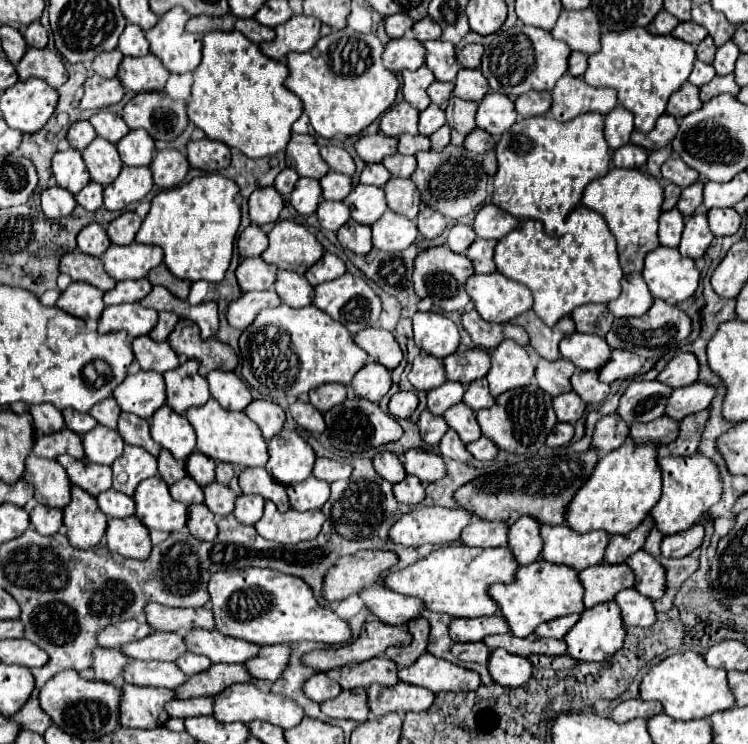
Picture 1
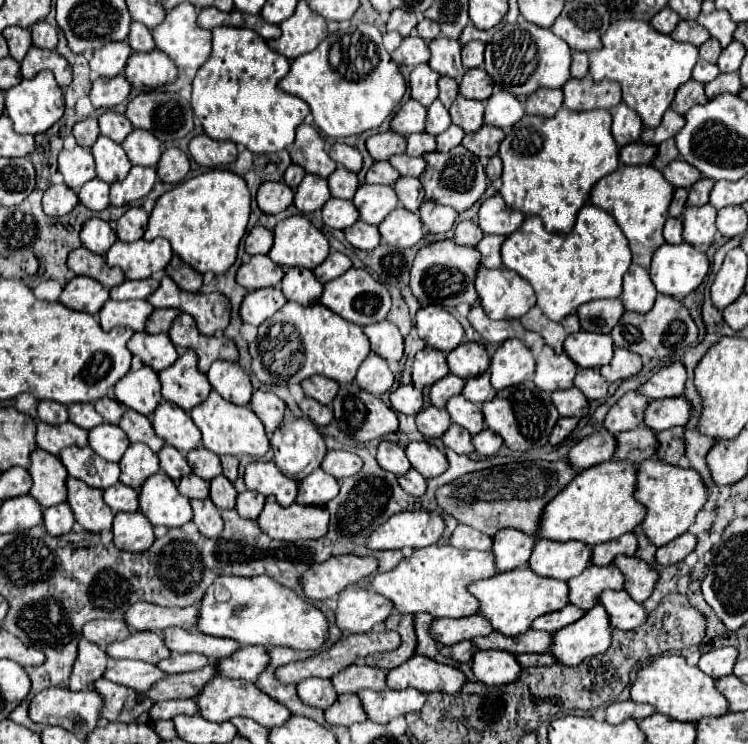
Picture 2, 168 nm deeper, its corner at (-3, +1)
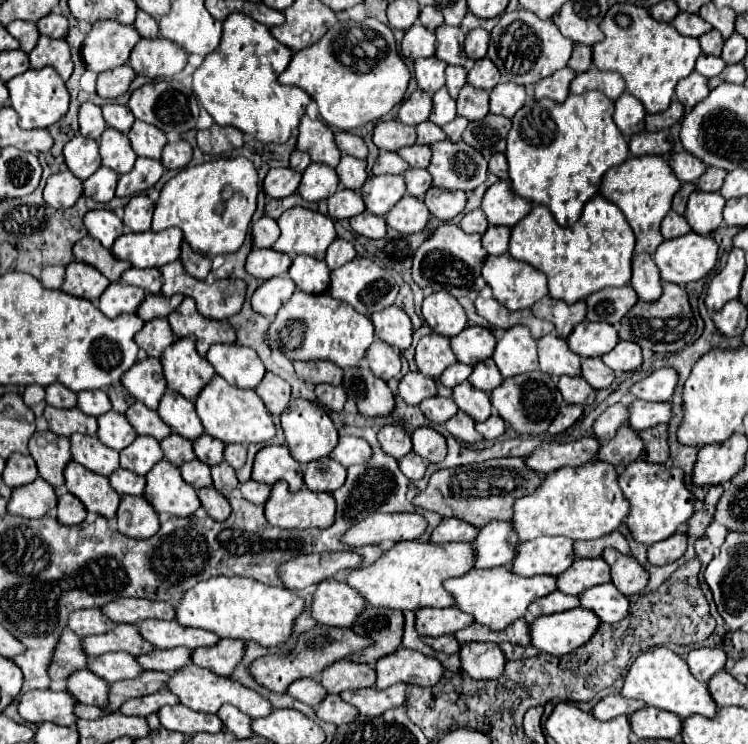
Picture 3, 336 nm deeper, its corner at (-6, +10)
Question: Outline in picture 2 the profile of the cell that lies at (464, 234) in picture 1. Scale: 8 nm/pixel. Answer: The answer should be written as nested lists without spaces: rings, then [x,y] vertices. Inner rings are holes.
[[[464,220],[454,230],[454,242],[460,246],[476,246],[482,240],[482,230],[474,220]]]

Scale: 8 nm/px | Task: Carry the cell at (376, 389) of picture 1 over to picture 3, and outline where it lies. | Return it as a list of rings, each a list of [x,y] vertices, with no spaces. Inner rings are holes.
[[[377,339],[377,341],[371,343],[371,347],[367,349],[365,359],[367,359],[367,363],[369,363],[369,369],[371,369],[377,377],[381,377],[381,379],[385,379],[385,381],[389,381],[391,377],[395,377],[395,375],[399,373],[399,369],[401,369],[399,353],[395,353],[393,347],[387,345],[387,343],[381,341],[381,339]]]

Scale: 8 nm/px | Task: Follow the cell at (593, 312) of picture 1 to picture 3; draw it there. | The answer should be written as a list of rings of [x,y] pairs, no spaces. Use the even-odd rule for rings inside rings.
[[[607,287],[591,293],[587,299],[587,319],[609,325],[619,325],[621,317],[637,303],[633,287]]]

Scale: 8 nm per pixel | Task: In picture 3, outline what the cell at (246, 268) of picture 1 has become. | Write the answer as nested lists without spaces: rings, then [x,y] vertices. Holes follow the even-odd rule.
[[[253,247],[247,257],[247,273],[257,277],[259,281],[267,281],[277,275],[285,275],[291,265],[291,257],[285,253],[279,253],[275,249],[257,249]]]

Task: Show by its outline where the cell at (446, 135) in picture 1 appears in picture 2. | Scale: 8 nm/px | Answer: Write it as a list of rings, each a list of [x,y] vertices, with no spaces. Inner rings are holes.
[[[450,124],[448,130],[444,130],[442,134],[436,136],[436,142],[438,142],[438,152],[448,152],[450,148],[458,146],[464,138],[464,130],[456,124]]]

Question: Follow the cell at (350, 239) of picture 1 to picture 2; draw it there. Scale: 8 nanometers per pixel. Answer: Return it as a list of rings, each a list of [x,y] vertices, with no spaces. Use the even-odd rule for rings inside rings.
[[[358,220],[350,228],[346,228],[344,234],[346,234],[346,240],[358,250],[374,250],[380,244],[378,226],[366,224],[362,220]]]

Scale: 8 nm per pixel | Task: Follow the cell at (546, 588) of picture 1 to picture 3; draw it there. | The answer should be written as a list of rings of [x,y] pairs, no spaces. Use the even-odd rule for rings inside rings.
[[[493,567],[493,569],[471,569],[461,577],[445,579],[443,587],[453,595],[457,609],[469,613],[475,623],[499,631],[511,625],[513,621],[521,619],[531,601],[553,593],[557,589],[557,579],[549,575],[519,577],[511,573],[507,567]]]

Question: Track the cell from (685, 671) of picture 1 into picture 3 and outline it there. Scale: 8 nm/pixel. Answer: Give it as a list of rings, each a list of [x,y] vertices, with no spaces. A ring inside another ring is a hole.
[[[655,647],[635,659],[621,687],[621,695],[627,699],[641,699],[647,707],[675,713],[679,719],[685,719],[695,713],[703,717],[715,715],[715,701],[711,699],[707,685],[699,683],[689,673],[687,663],[667,647]]]

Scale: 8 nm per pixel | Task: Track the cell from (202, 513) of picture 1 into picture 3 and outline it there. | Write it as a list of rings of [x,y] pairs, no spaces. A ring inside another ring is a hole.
[[[211,487],[199,489],[199,499],[201,499],[201,505],[211,519],[225,521],[229,517],[229,513],[231,513],[229,499],[225,495],[217,493],[217,489],[211,489]]]

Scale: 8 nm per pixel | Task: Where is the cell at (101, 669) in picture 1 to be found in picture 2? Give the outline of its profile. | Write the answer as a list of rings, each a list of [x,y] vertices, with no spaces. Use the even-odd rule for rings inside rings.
[[[82,640],[78,644],[78,658],[74,662],[74,672],[70,676],[68,688],[70,690],[92,688],[94,682],[102,678],[102,674],[106,672],[108,662],[110,660],[106,658],[106,652],[100,646]]]

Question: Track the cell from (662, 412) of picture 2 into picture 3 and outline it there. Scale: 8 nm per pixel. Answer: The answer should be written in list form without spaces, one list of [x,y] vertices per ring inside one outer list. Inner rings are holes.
[[[631,401],[629,405],[629,427],[635,431],[649,429],[659,423],[667,423],[671,417],[669,403],[649,403],[649,401]]]

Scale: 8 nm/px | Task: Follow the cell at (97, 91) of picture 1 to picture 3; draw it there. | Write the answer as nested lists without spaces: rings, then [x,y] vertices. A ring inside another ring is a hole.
[[[121,65],[117,69],[105,71],[97,77],[97,95],[103,99],[115,99],[129,89],[133,77],[135,73],[129,65]]]

